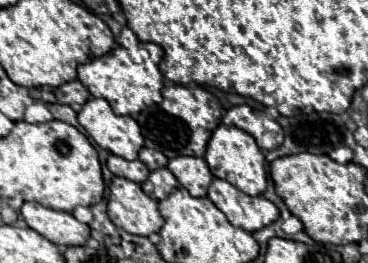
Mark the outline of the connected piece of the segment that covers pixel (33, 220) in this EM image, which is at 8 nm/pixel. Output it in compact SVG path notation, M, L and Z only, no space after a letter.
M25 203L21 215L27 225L55 245L85 245L91 237L89 225L77 221L71 213L47 209L39 203Z

